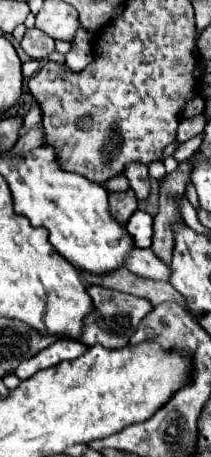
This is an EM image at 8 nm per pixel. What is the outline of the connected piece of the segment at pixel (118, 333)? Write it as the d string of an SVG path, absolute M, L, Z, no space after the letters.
M89 286L87 292L95 304L95 310L85 318L85 328L83 328L83 336L81 336L81 342L87 346L95 346L95 344L101 344L105 348L127 346L129 338L137 330L137 324L141 322L141 318L153 308L149 304L149 300L145 300L145 298L137 298L137 296L109 290L103 286Z

